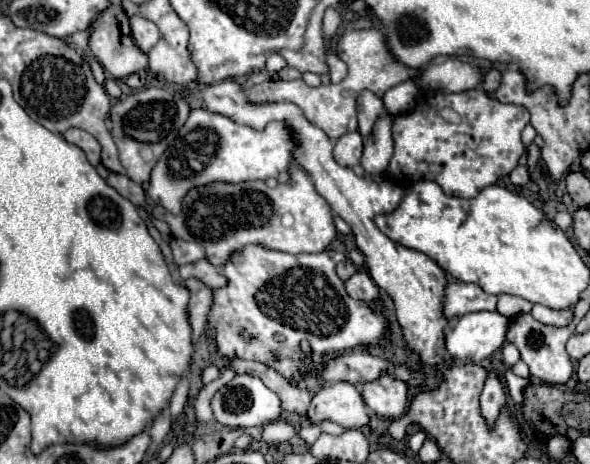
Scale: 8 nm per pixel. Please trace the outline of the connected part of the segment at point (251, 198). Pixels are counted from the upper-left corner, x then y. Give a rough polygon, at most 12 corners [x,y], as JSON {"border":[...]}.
{"border":[[301,166],[295,186],[211,182],[179,214],[153,206],[213,266],[261,244],[321,252],[331,208]]}

